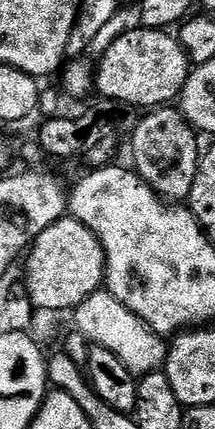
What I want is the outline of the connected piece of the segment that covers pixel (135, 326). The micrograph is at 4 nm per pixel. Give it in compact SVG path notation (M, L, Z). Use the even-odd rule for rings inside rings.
M106 289L96 291L82 305L75 308L75 315L77 330L80 330L91 344L106 348L116 354L133 375L137 377L149 375L163 368L168 358L167 342L161 336L153 334L136 314L130 313Z

